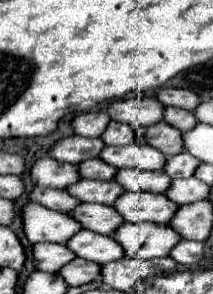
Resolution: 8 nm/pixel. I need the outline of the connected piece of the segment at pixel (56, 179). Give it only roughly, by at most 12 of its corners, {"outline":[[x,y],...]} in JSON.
{"outline":[[39,158],[31,180],[45,188],[67,188],[81,178],[75,164]]}

